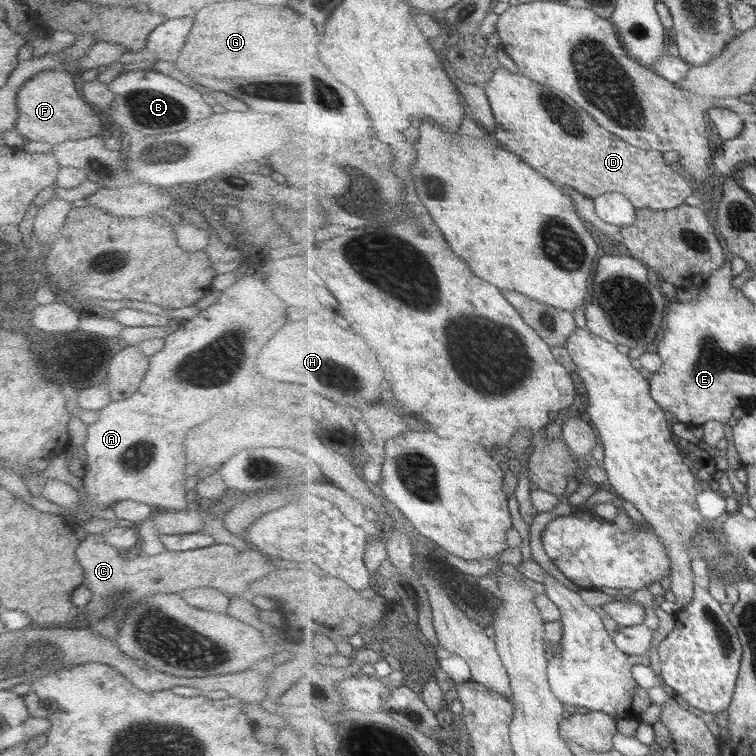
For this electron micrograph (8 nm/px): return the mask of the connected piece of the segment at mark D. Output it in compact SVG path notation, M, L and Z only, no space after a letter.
M499 67L487 82L485 92L497 119L495 138L503 149L518 154L543 176L557 182L559 187L569 190L567 193L571 193L575 198L585 196L595 200L608 192L620 192L625 194L636 208L671 210L684 205L689 196L696 194L691 178L687 178L681 169L675 171L667 165L661 151L642 149L621 140L613 132L601 128L601 125L585 112L585 108L575 104L571 96L551 85L545 86L520 75L519 72L511 74L505 67Z

